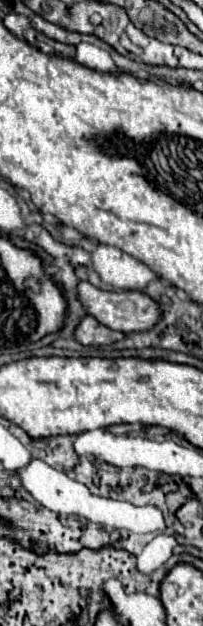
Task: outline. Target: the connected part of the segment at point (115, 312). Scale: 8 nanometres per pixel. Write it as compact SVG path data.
M82 281L78 285L78 291L80 291L80 299L82 299L88 315L96 317L102 325L106 325L110 329L116 329L122 333L148 331L150 327L154 327L162 319L160 305L142 291L102 291L86 281Z

